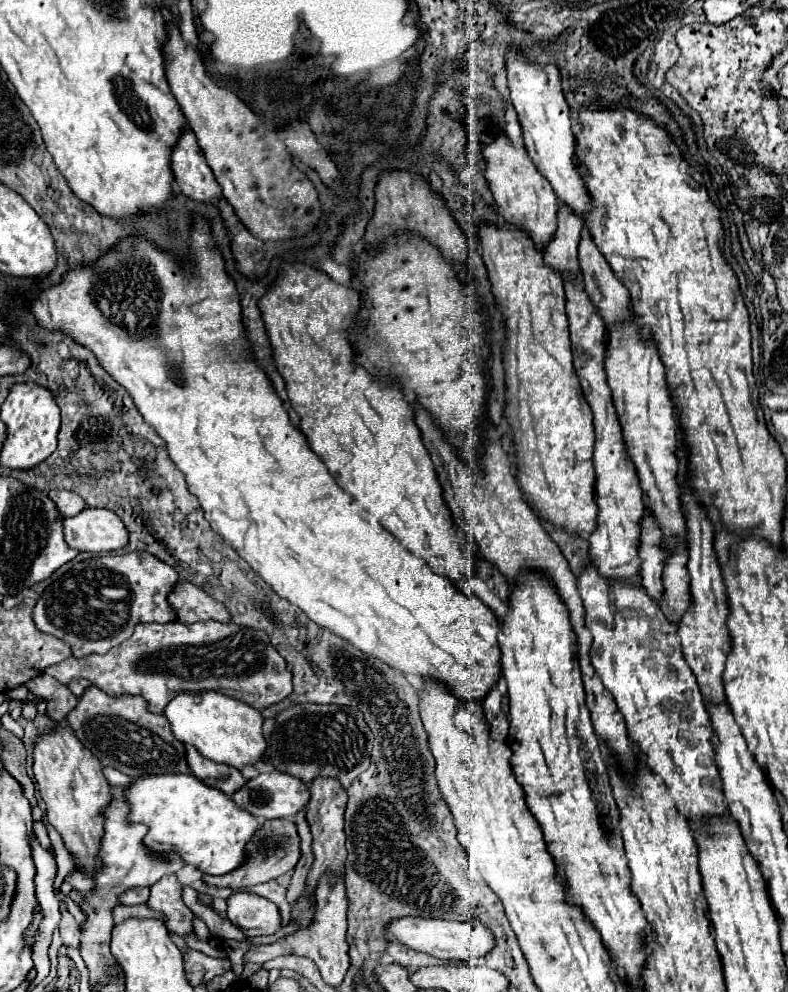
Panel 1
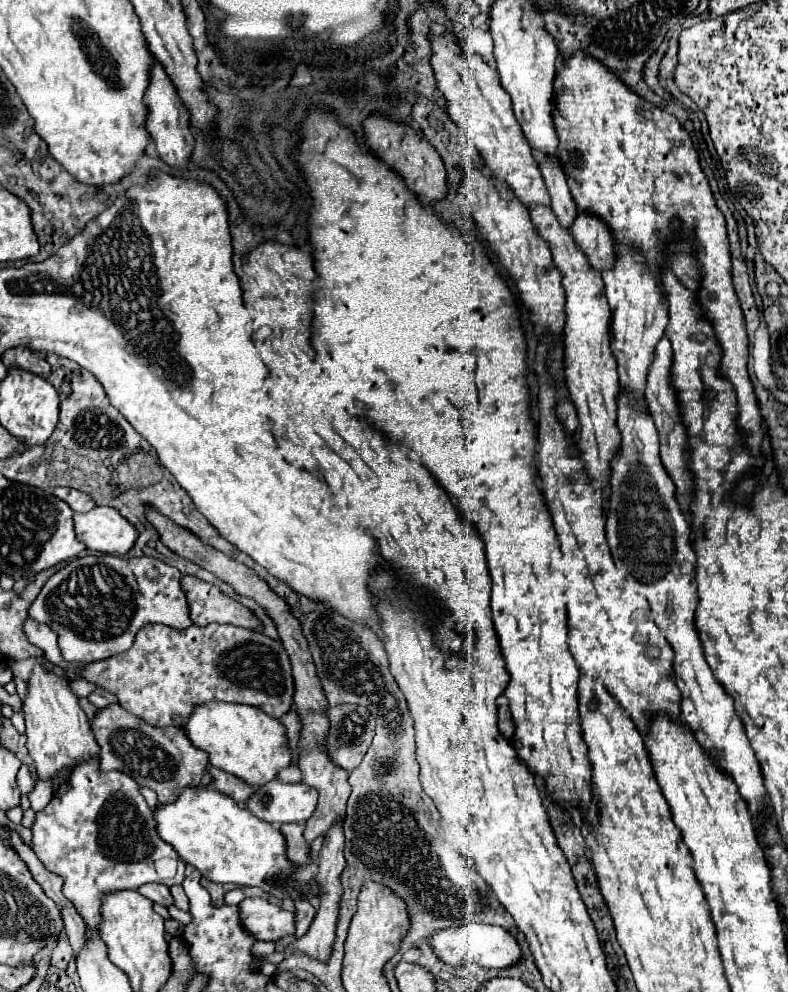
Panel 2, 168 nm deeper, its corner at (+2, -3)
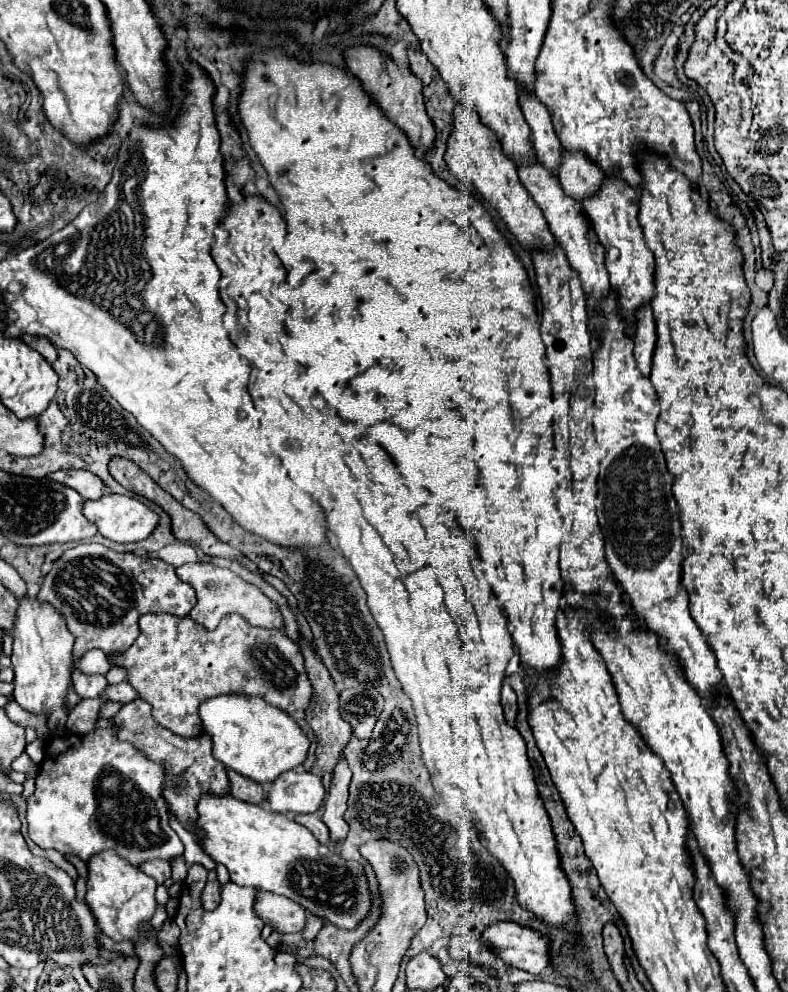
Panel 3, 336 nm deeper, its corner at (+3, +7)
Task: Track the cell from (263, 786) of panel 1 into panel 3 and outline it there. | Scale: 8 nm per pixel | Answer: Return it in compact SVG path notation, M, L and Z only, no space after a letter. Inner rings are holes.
M285 772L281 774L269 790L267 808L273 812L307 814L317 812L323 804L325 788L319 776L311 772Z

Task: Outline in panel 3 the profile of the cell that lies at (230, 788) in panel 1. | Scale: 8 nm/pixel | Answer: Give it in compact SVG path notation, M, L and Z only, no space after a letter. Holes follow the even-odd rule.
M227 770L229 782L231 782L231 796L249 804L265 804L267 798L267 790L263 788L263 784L257 784L233 770Z

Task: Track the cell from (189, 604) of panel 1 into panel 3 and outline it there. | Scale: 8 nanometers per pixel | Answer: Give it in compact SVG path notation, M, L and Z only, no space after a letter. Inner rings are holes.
M195 562L195 564L183 564L183 566L179 566L177 568L177 576L183 582L187 582L187 584L193 586L193 590L197 594L197 604L191 610L189 618L195 620L197 624L203 624L205 630L213 630L219 624L219 620L225 614L231 614L231 612L243 616L253 626L277 628L277 630L281 630L285 626L283 624L283 616L281 616L277 604L271 598L267 598L257 586L245 582L239 574L231 572L229 568L219 568L219 566L211 564L211 562ZM211 604L227 604L227 608L225 606L223 608L217 608L217 606L211 608ZM201 606L205 608L205 612L201 612L203 610ZM211 610L215 610L215 612L211 612Z

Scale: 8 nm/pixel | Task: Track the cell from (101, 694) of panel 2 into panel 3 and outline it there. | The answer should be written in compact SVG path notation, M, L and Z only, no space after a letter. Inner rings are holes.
M123 682L123 684L117 684L117 686L109 686L107 692L103 694L103 698L113 700L113 702L121 702L121 704L127 704L127 702L137 700L139 694L135 692L135 688L131 684Z

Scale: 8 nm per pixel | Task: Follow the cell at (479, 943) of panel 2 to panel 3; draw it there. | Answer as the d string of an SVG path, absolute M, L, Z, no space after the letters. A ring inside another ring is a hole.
M499 922L483 930L483 940L511 966L521 968L529 974L541 974L549 962L549 938L533 928Z

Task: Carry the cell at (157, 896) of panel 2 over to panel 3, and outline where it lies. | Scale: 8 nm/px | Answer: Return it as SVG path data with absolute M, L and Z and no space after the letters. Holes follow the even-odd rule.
M149 860L141 864L141 870L157 880L157 884L163 884L167 878L171 878L171 866L169 860Z

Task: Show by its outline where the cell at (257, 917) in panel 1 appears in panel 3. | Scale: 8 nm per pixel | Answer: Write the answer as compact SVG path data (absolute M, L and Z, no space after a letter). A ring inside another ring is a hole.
M259 892L255 912L265 924L281 934L301 932L307 920L305 910L299 904L293 904L293 900L285 900L285 896L271 892Z

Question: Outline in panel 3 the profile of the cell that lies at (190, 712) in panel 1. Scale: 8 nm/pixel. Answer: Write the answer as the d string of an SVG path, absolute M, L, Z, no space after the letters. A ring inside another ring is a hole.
M223 694L217 698L209 698L207 702L201 704L199 716L205 724L207 734L213 738L213 756L225 764L225 768L239 772L241 776L249 776L255 782L273 782L279 774L293 770L295 766L303 764L307 758L309 750L309 738L305 732L299 728L299 724L285 714L283 710L267 704L263 698L251 698L243 694Z

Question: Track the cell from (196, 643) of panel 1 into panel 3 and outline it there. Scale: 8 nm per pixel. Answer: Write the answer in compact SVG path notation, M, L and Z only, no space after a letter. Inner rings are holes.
M143 614L139 618L139 628L141 634L131 644L131 648L125 654L113 656L109 660L115 666L127 668L127 682L141 694L143 700L153 706L153 718L175 734L181 734L185 738L201 736L205 728L199 718L199 704L221 694L235 692L245 696L259 696L287 714L305 712L311 702L313 688L303 664L301 648L297 648L297 642L289 640L287 634L281 630L251 626L245 618L235 614L225 616L221 624L211 632L187 618L177 618L169 614Z

